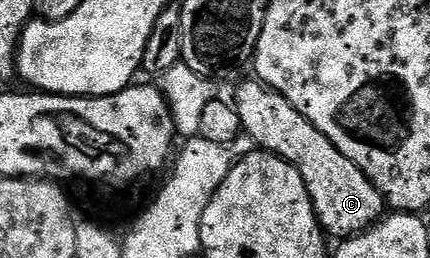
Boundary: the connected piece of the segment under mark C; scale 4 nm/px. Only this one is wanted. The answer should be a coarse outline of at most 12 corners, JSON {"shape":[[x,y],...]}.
{"shape":[[258,79],[233,98],[242,132],[305,179],[324,234],[385,213],[375,184]]}

